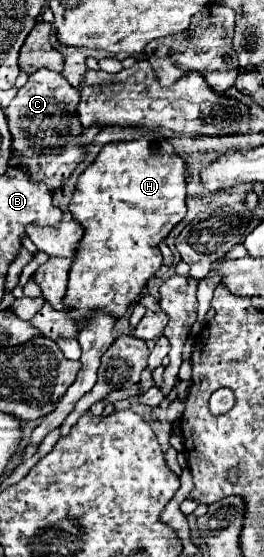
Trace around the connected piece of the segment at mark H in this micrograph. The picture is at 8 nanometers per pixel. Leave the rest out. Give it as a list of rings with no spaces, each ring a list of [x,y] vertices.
[[[165,139],[149,141],[123,141],[103,145],[97,159],[79,175],[77,189],[69,203],[69,213],[83,227],[83,239],[75,249],[75,257],[69,271],[69,287],[65,293],[65,307],[75,313],[69,313],[77,325],[83,325],[93,311],[103,311],[113,319],[127,315],[129,307],[141,297],[147,281],[161,267],[159,243],[169,235],[169,231],[185,217],[185,163],[181,157],[173,155],[173,145]]]

